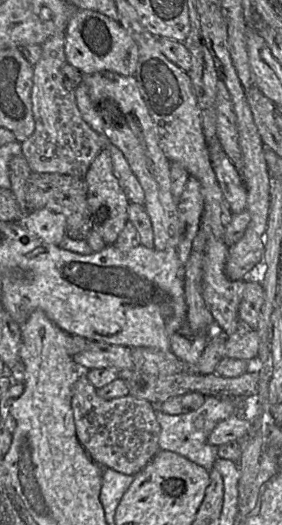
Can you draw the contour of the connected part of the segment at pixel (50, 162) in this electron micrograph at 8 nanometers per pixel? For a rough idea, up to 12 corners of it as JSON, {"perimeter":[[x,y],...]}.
{"perimeter":[[65,32],[41,46],[31,172],[83,179],[103,149],[62,84]]}

